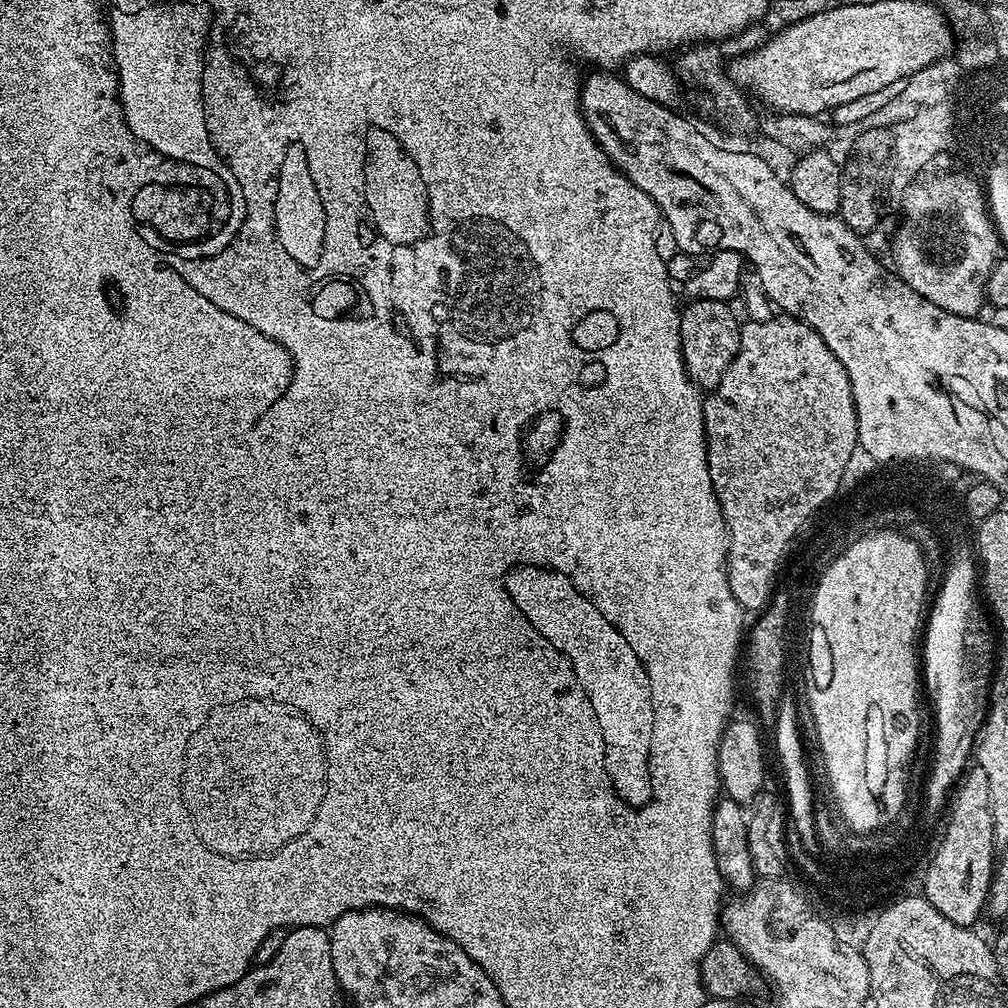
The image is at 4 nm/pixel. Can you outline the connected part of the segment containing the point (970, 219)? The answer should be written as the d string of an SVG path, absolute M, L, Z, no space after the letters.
M948 176L933 183L916 187L907 195L907 205L902 209L900 229L892 240L894 271L901 280L922 298L934 302L942 310L959 316L979 317L985 311L980 302L980 290L989 269L994 268L1001 250L996 245L988 216L984 216L984 203L977 184L962 176Z

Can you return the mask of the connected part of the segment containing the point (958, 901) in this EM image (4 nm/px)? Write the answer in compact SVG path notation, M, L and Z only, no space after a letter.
M986 770L982 772L972 772L972 776L968 776L968 780L964 780L964 788L960 788L960 800L956 800L956 816L952 816L952 828L948 828L948 840L938 840L935 845L936 853L932 856L932 861L928 864L928 873L924 876L924 889L922 895L924 899L930 902L930 906L934 906L934 910L938 910L938 914L942 914L942 918L950 918L950 922L954 922L963 928L975 925L975 920L979 918L980 911L985 911L988 902L988 891L992 888L992 874L994 871L994 856L992 860L992 847L994 841L992 838L992 815L990 814L990 782L984 784L984 775Z

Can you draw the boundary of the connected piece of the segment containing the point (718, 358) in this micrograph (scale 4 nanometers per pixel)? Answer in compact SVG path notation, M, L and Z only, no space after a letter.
M695 300L680 313L680 349L688 376L701 390L714 390L740 349L741 321L736 321L729 301Z

